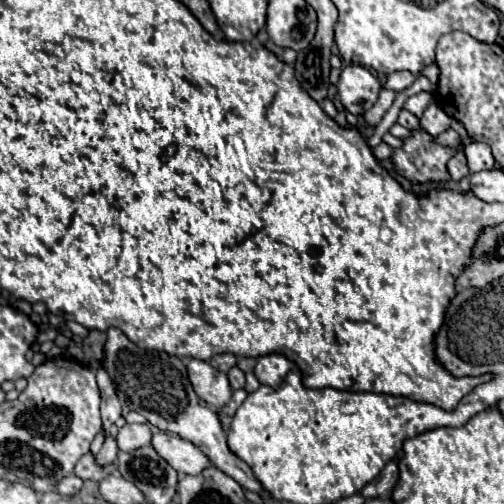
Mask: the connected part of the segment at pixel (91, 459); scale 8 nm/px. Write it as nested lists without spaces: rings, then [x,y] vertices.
[[[88,452],[88,454],[84,454],[84,456],[78,460],[78,464],[76,464],[76,468],[74,468],[74,474],[80,476],[82,480],[104,480],[104,478],[110,476],[114,470],[116,470],[116,464],[100,466],[100,464],[96,462],[96,456],[94,456],[92,452]]]

